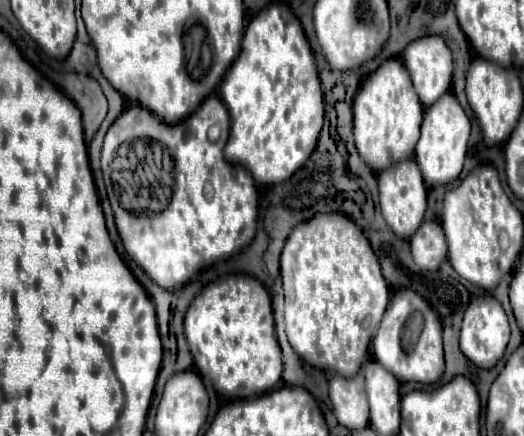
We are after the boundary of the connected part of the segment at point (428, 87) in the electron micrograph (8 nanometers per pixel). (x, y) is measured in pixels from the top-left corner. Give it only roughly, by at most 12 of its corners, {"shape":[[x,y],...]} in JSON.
{"shape":[[442,37],[414,39],[402,55],[424,107],[450,89]]}

